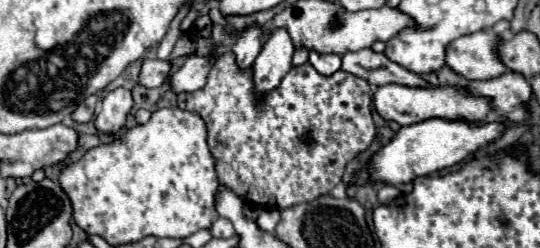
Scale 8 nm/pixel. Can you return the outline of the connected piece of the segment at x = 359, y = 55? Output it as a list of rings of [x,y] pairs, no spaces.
[[[360,49],[360,51],[348,51],[342,55],[342,69],[366,79],[370,85],[388,85],[388,83],[400,83],[408,87],[428,87],[420,75],[400,67],[398,63],[390,61],[384,53],[376,53],[372,49]]]

